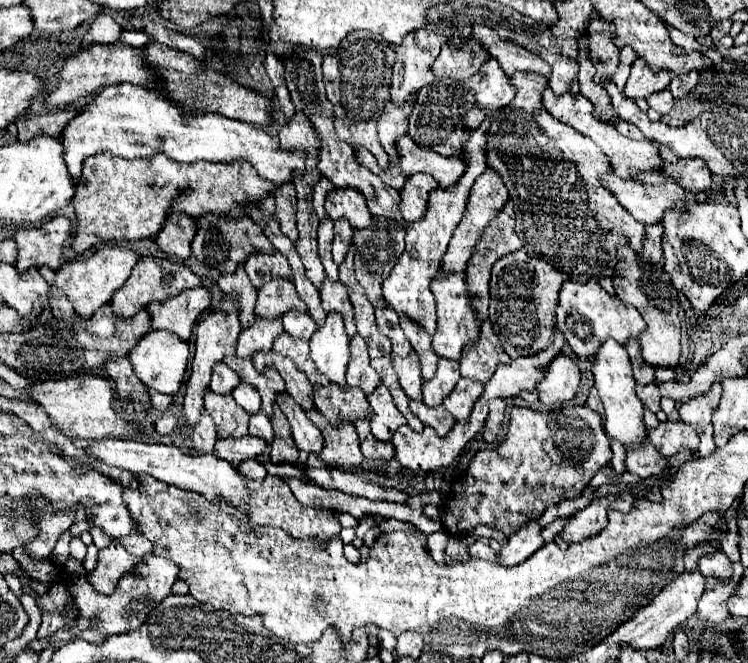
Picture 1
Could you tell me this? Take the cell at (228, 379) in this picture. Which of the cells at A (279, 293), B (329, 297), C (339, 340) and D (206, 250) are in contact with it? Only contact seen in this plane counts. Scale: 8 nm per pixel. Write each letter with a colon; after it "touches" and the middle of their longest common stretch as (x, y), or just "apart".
A: apart
B: apart
C: apart
D: apart

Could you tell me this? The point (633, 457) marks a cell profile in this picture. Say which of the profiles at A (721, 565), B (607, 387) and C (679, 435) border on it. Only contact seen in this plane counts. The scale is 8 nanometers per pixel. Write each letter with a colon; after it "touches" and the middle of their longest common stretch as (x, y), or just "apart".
A: apart
B: touches (637, 444)
C: touches (657, 448)

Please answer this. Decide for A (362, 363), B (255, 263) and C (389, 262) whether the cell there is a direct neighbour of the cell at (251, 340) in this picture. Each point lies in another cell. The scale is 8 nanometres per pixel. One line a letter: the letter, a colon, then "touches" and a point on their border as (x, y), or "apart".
A: apart
B: apart
C: apart

